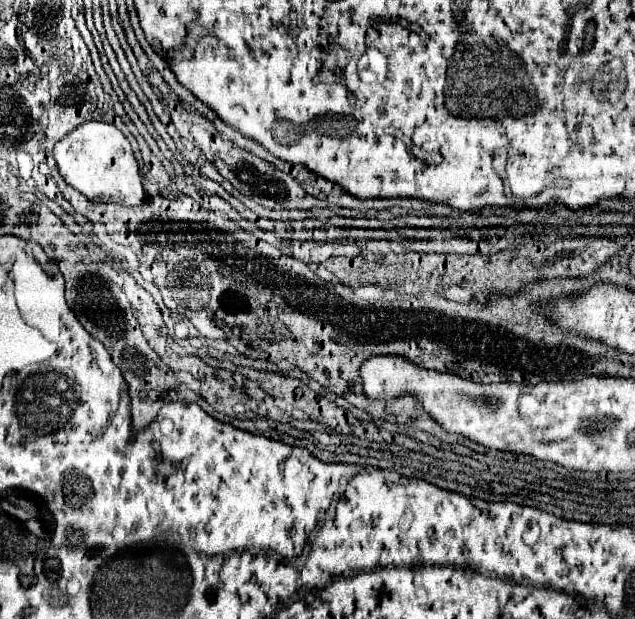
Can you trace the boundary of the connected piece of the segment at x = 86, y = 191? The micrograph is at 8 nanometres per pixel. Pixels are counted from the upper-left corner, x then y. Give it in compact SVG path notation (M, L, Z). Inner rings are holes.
M86 121L58 139L52 155L62 179L90 201L118 205L140 205L144 201L144 189L132 147L114 125L104 121Z

